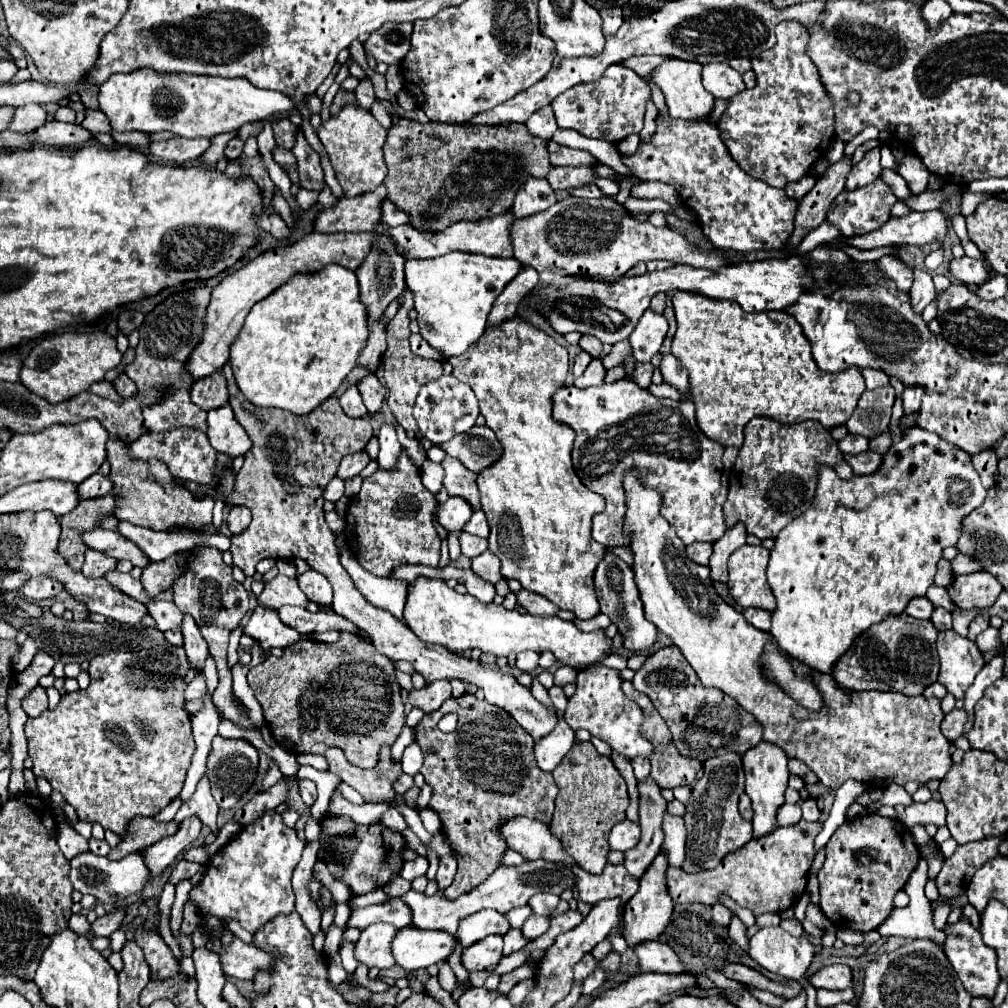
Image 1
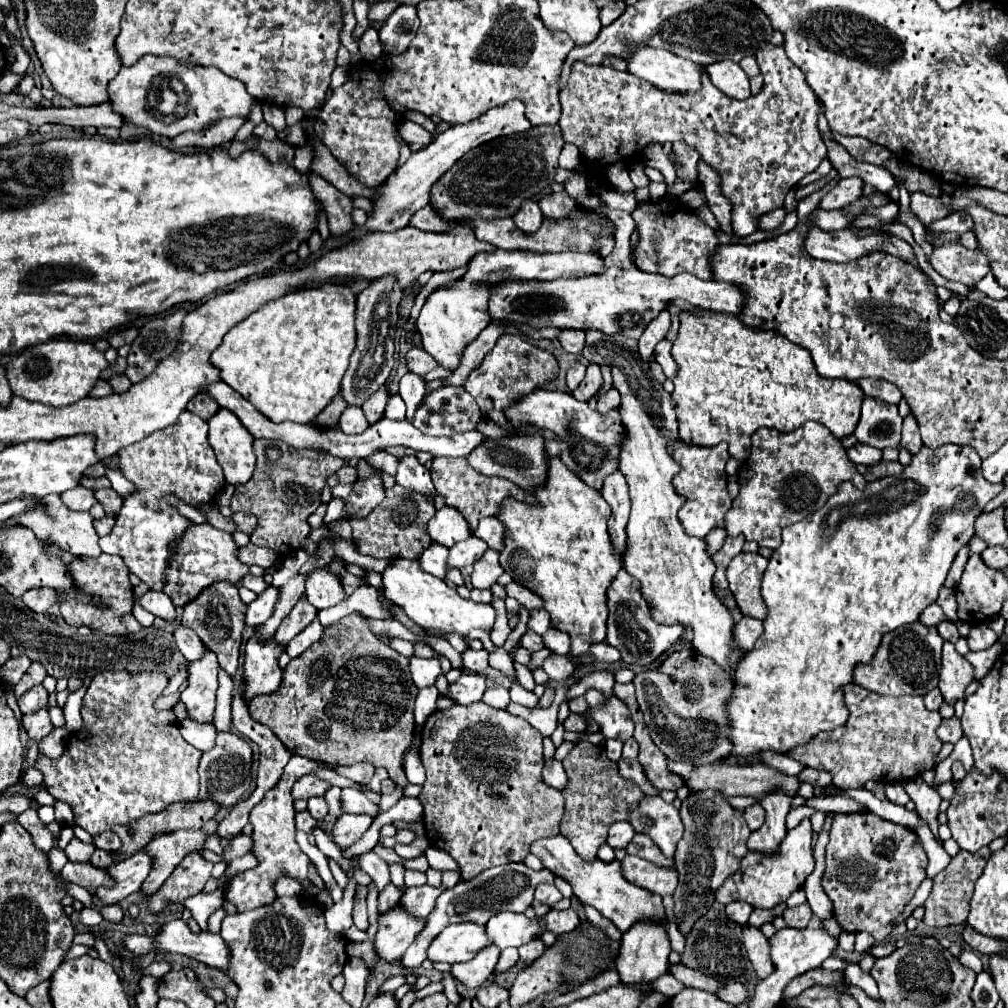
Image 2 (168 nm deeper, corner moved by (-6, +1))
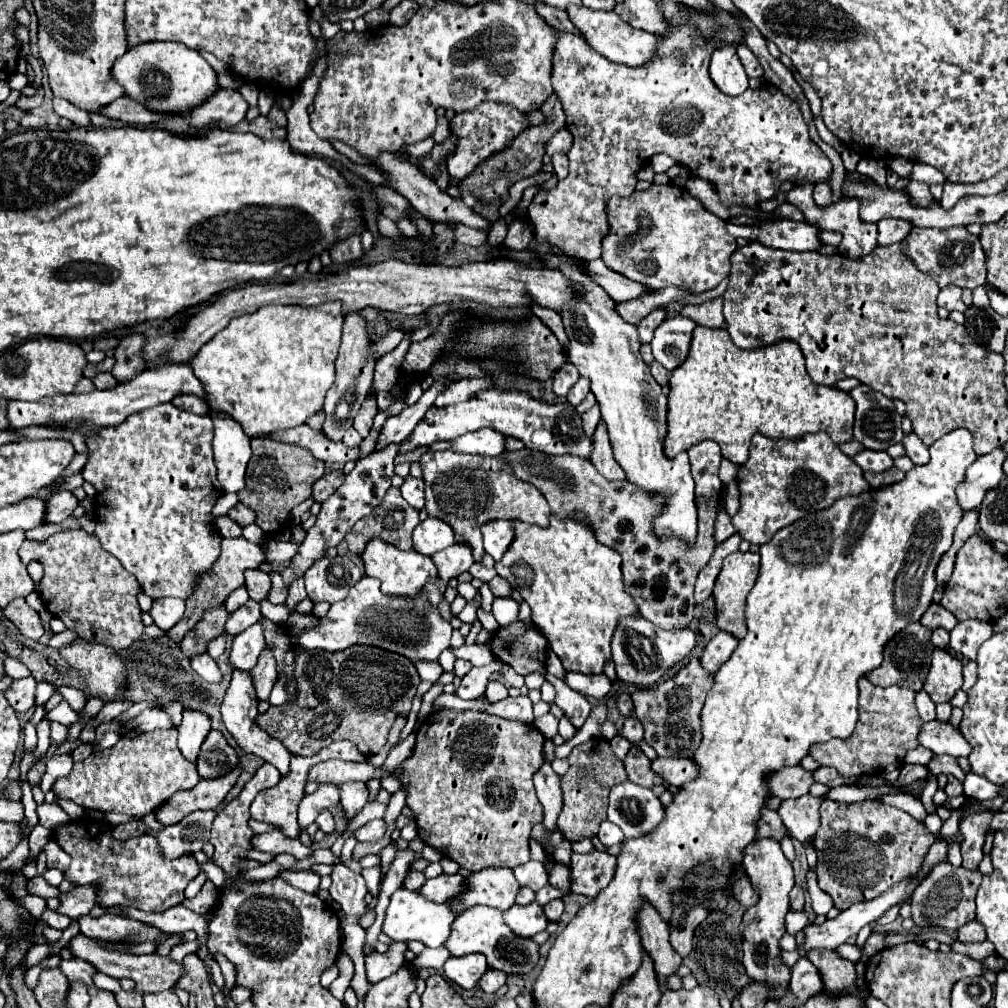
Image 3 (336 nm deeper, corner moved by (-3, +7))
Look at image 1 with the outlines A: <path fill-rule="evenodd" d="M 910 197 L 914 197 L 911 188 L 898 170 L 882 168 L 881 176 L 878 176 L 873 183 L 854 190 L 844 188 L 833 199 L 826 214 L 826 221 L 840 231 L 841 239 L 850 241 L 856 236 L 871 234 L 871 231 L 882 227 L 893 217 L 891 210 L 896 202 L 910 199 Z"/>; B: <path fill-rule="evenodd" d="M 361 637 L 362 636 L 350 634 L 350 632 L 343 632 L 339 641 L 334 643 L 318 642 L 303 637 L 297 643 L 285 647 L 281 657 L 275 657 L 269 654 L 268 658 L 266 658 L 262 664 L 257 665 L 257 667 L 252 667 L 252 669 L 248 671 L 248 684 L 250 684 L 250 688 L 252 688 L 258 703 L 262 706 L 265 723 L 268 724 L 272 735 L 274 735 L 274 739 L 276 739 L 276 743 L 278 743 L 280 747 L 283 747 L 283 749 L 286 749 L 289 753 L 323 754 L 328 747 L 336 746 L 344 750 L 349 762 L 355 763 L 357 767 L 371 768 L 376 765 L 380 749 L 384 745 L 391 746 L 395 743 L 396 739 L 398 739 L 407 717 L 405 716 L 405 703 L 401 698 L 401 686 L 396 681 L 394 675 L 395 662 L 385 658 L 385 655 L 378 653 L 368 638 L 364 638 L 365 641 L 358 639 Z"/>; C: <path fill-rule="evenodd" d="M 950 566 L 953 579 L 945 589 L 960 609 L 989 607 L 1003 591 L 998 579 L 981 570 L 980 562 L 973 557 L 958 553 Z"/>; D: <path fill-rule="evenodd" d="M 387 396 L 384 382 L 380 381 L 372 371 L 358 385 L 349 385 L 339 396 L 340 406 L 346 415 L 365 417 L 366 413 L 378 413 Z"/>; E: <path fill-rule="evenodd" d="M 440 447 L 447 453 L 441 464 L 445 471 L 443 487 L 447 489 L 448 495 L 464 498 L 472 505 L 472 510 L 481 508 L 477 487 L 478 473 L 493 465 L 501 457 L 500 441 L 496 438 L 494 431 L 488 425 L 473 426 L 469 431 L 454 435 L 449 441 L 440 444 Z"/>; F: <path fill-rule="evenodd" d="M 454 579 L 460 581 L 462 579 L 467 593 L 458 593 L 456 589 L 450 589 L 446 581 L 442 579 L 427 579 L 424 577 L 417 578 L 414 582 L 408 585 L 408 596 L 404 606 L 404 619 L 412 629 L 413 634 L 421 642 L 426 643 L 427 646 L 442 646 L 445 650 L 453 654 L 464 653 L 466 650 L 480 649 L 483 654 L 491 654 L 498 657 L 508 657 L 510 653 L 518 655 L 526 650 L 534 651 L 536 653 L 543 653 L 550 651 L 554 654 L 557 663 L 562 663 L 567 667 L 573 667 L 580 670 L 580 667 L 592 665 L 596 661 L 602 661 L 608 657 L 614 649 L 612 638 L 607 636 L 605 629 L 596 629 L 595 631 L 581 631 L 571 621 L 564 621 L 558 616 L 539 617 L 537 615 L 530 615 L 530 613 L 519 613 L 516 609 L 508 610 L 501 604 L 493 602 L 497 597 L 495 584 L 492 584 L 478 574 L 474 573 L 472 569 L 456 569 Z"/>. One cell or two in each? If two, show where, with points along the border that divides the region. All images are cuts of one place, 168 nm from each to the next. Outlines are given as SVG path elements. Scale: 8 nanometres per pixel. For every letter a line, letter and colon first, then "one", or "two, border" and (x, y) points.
A: two, border (882, 175), (891, 191), (899, 199)
B: one
C: two, border (980, 570), (966, 573), (953, 576)
D: two, border (357, 386), (363, 405), (369, 411)
E: two, border (447, 456), (460, 460), (477, 474)
F: two, border (467, 592), (480, 600), (492, 602)

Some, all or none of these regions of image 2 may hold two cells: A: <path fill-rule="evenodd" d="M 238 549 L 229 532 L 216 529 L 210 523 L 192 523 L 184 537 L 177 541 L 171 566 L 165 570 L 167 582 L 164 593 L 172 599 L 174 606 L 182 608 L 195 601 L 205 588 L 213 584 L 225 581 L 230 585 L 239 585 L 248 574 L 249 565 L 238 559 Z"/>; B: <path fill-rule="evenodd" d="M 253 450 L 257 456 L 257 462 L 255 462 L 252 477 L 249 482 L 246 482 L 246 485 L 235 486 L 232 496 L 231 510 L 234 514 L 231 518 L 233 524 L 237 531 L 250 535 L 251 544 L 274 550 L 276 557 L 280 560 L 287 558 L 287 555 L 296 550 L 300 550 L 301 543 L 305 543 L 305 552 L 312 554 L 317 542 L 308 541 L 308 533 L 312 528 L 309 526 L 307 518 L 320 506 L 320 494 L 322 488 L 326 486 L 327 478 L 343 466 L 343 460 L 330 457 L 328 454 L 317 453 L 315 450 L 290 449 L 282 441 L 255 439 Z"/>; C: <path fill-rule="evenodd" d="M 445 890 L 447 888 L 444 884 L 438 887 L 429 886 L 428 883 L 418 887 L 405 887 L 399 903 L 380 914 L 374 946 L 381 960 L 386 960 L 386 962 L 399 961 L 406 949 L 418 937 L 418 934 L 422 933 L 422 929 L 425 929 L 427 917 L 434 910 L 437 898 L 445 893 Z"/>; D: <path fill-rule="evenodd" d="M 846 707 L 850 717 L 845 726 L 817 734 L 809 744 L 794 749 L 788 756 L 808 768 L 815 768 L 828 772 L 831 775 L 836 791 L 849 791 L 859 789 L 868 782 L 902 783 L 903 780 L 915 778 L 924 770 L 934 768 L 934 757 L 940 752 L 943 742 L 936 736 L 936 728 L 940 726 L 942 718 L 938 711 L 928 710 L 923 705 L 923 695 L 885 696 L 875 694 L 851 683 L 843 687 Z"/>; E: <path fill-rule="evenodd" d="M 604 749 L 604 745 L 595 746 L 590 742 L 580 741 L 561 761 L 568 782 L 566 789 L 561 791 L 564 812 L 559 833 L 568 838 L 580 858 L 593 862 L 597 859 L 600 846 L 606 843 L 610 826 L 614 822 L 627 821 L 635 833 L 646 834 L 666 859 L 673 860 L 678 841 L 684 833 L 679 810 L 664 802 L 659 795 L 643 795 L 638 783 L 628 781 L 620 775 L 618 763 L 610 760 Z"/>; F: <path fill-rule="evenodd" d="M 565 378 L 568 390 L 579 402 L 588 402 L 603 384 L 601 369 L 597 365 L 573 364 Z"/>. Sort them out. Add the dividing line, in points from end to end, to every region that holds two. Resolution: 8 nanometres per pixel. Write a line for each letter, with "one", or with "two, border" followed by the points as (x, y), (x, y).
A: one
B: two, border (234, 513), (236, 511), (249, 511), (253, 515), (256, 519), (256, 525), (251, 535)
C: two, border (398, 903), (403, 909), (418, 917), (426, 918)
D: one
E: two, border (643, 795), (629, 811), (626, 816), (627, 820)
F: two, border (587, 366), (582, 379), (573, 391)

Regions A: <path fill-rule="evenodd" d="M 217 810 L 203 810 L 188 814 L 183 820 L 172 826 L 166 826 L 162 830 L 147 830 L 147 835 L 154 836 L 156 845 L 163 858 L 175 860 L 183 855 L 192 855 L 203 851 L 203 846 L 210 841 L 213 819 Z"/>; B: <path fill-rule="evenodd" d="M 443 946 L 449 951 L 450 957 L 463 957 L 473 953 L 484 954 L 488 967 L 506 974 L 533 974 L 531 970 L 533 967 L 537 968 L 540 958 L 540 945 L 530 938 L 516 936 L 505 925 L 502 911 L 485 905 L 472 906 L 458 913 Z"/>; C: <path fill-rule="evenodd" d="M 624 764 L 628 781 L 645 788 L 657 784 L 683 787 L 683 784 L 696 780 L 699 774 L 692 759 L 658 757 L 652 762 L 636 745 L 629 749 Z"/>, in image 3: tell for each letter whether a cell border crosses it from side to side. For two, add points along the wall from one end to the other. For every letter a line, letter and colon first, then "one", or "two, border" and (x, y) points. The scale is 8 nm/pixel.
A: one
B: one
C: two, border (652, 762), (650, 767), (665, 783)

